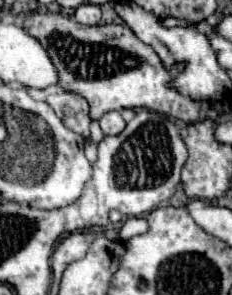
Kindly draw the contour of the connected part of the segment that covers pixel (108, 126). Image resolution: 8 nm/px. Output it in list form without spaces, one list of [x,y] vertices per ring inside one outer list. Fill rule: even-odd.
[[[107,112],[107,114],[103,114],[99,118],[99,124],[101,124],[103,134],[119,134],[125,128],[125,120],[121,118],[119,112]]]

